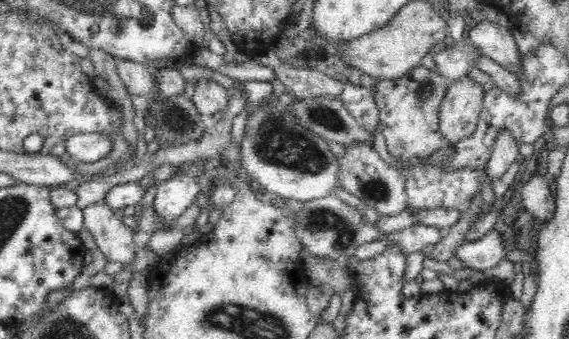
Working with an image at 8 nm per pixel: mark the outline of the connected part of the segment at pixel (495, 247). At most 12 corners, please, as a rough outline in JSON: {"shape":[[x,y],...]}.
{"shape":[[497,230],[458,246],[464,266],[484,271],[505,259]]}

